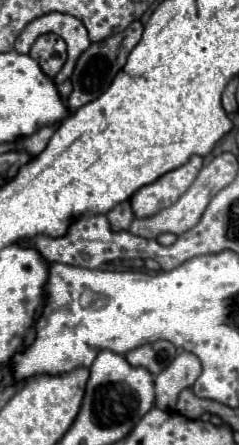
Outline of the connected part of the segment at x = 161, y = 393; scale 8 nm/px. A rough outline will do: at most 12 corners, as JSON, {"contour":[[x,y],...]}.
{"contour":[[181,353],[155,377],[155,407],[175,411],[177,397],[201,373]]}

